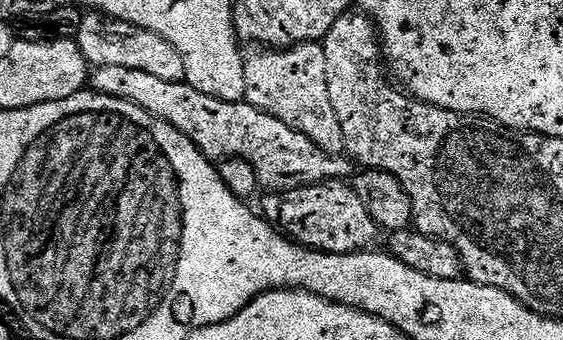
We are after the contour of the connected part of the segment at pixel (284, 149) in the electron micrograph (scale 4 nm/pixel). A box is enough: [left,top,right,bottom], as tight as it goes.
[198,91,352,192]

